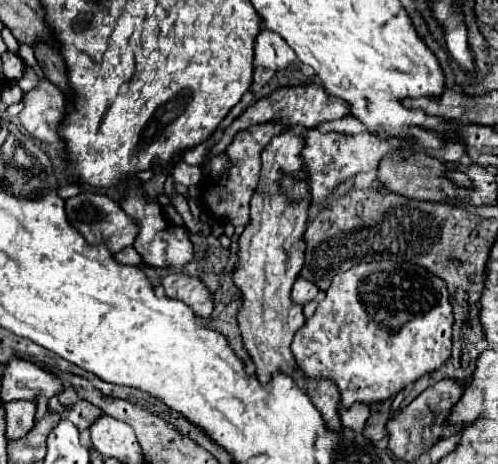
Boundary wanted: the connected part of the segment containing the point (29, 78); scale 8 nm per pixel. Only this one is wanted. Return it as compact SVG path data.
M27 66L22 79L18 82L18 85L21 87L23 92L26 93L34 89L37 86L38 81L39 77L35 73L35 71L31 67Z

